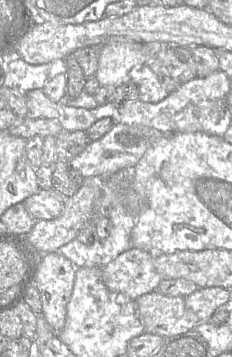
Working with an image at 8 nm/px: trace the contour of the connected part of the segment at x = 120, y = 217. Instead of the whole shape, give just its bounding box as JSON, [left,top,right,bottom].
[57,202,136,268]

